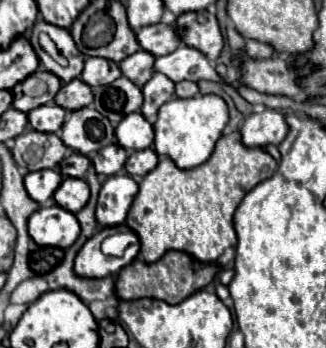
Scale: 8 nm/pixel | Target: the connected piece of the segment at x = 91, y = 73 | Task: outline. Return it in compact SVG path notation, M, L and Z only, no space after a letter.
M87 58L81 80L89 86L107 86L121 76L121 70L115 62L107 62L105 58Z

